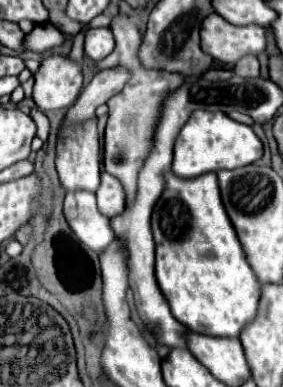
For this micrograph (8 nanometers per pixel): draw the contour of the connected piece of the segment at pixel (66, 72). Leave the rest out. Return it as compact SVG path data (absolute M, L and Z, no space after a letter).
M60 55L44 59L34 77L32 99L44 113L74 105L82 89L82 67Z

